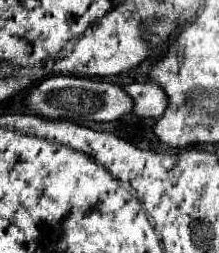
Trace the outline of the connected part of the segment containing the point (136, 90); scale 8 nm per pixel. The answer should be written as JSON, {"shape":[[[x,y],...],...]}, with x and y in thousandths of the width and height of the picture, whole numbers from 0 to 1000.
{"shape":[[[603,328],[575,336],[575,360],[612,391],[603,447],[630,462],[721,470],[767,423],[758,360],[740,360],[740,344],[712,344],[712,328]]]}

